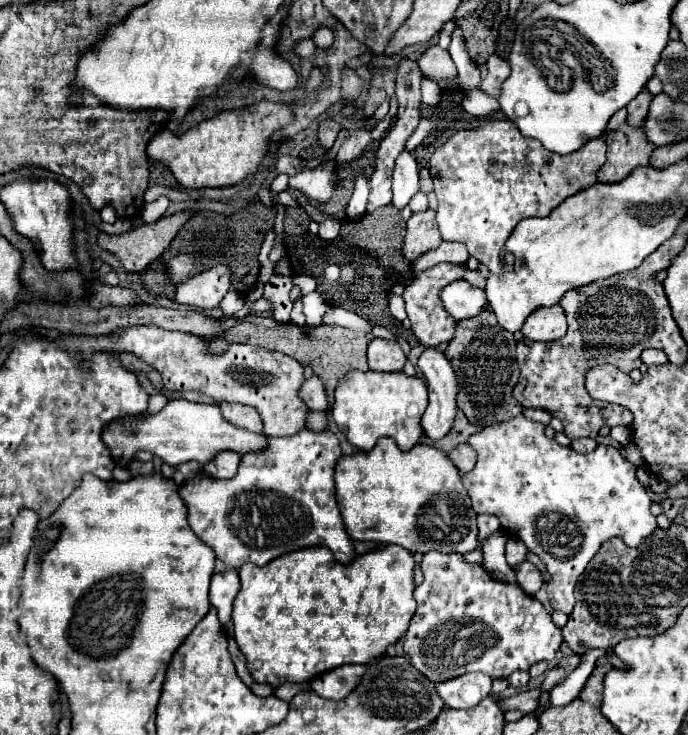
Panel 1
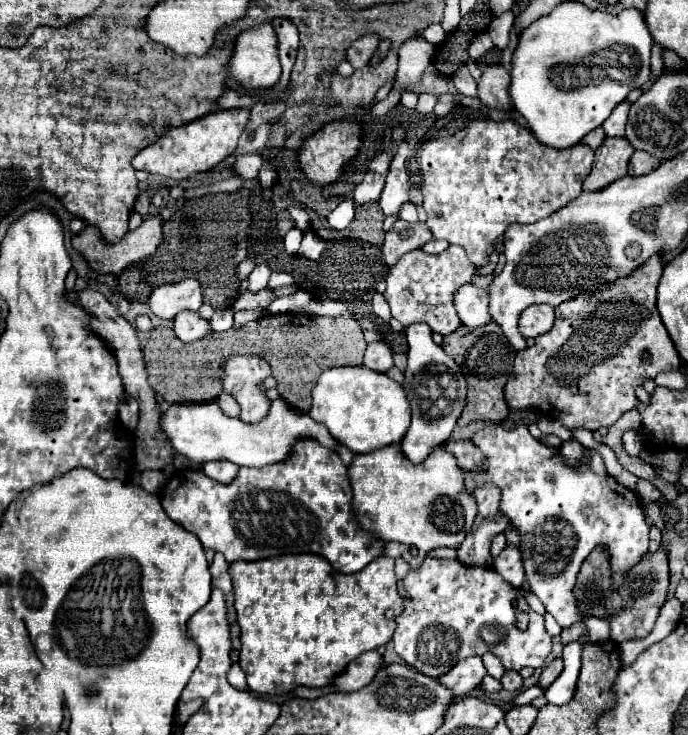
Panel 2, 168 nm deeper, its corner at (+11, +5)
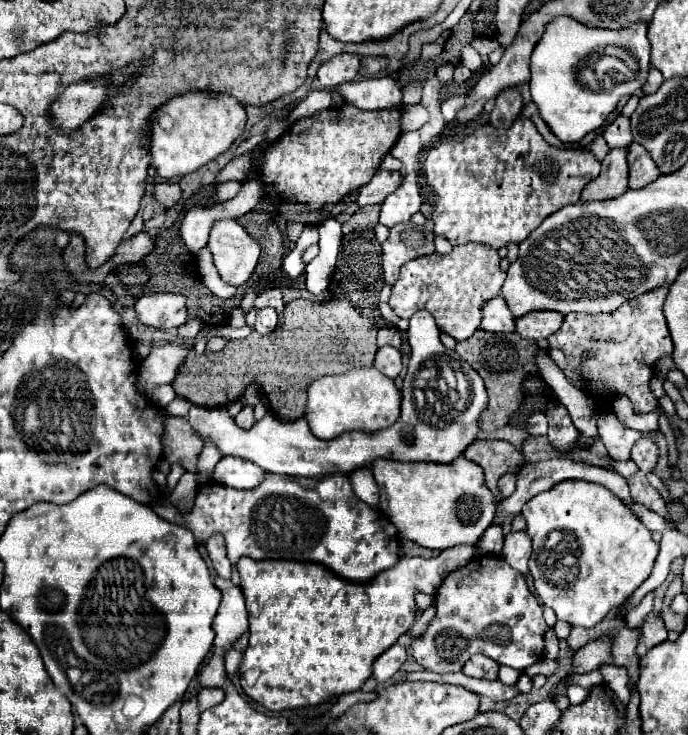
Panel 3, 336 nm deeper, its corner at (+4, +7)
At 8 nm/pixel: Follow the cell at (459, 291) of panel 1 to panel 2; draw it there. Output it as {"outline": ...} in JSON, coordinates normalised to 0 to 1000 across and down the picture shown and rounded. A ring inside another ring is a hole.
{"outline":[[[677,386],[660,400],[660,414],[663,414],[663,424],[669,427],[672,441],[683,446],[706,444],[715,435],[712,422],[709,422],[709,395]]]}

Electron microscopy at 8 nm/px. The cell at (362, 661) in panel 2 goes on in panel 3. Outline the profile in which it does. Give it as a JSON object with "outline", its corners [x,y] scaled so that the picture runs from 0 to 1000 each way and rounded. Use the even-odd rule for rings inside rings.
{"outline":[[[571,876],[551,895],[545,895],[539,920],[548,925],[548,931],[557,931],[583,909],[589,898],[592,898],[592,884],[583,876]]]}

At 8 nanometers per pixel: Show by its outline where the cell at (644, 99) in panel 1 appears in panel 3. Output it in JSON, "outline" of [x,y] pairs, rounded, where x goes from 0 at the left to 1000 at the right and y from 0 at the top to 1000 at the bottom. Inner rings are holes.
{"outline":[[[900,155],[876,180],[876,188],[882,190],[885,201],[903,201],[903,199],[914,199],[917,190],[917,166],[914,158]]]}

